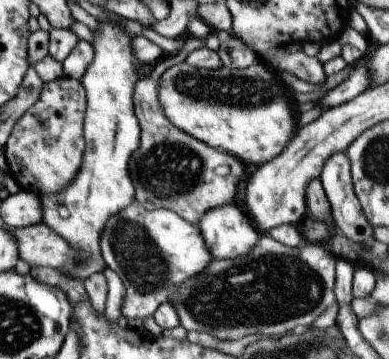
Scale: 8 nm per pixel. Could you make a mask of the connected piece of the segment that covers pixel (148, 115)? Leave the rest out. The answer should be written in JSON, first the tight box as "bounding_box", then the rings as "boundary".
{"bounding_box":[129,36,245,225],"boundary":[[[188,36],[179,53],[164,55],[155,63],[151,76],[137,82],[133,94],[134,112],[140,125],[140,146],[129,160],[134,198],[145,209],[168,209],[193,225],[197,225],[210,209],[236,202],[237,188],[245,172],[236,157],[176,128],[165,116],[158,98],[163,74],[184,62],[193,50],[204,47],[204,40]]]}

